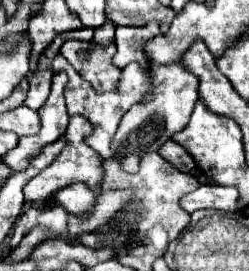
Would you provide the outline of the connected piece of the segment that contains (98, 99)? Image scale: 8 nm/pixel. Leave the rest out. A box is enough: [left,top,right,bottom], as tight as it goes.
[52,53,152,157]

